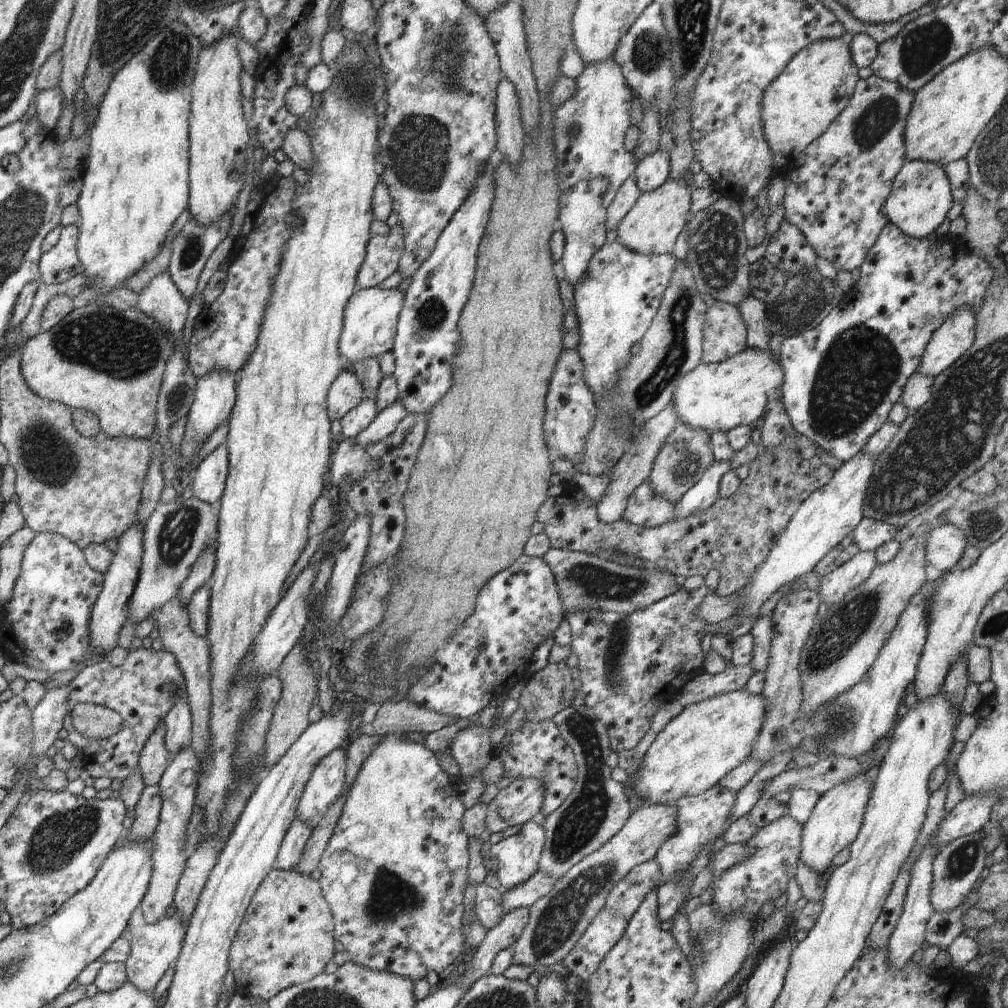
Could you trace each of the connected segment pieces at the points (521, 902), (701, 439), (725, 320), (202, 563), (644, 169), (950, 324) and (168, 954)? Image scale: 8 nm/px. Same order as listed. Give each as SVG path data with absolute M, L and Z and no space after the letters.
M538 871L532 878L514 889L503 890L503 914L520 907L530 908L539 898L548 894L556 886L558 879Z
M686 423L676 424L672 434L661 446L661 450L653 462L651 473L646 480L658 496L675 504L702 478L702 475L715 461L711 433L692 428Z
M716 302L707 310L703 326L704 363L721 363L747 348L747 326L739 308Z
M212 543L203 553L200 553L198 560L192 565L188 578L181 585L178 596L185 606L198 587L209 585L215 567L215 548L216 544Z
M658 150L636 165L633 178L642 194L660 188L669 179L669 154Z
M970 307L954 308L932 333L917 371L935 377L952 366L974 344L975 316Z
M178 916L161 918L158 922L151 925L129 926L126 935L131 944L131 951L125 960L125 971L127 980L130 981L136 989L142 992L154 991L154 988L164 972L175 966L179 957L183 940L185 937L186 927Z

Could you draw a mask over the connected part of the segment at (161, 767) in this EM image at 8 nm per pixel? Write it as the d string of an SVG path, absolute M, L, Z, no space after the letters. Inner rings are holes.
M162 720L142 749L139 771L146 786L157 785L170 764L169 752L165 745L165 732Z

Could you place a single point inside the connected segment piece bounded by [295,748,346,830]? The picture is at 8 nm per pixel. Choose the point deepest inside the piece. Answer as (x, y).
(324, 786)

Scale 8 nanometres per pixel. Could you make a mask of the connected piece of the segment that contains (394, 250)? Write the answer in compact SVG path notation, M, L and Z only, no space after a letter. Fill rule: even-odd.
M400 222L385 235L369 237L366 256L358 271L358 289L376 287L398 271L404 250L405 228Z

